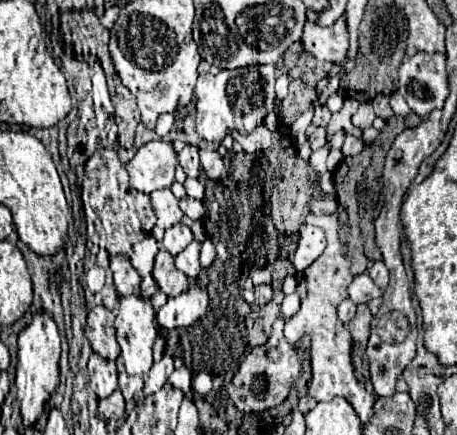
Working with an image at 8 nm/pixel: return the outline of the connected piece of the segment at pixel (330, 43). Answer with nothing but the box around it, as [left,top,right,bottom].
[301,16,349,64]

